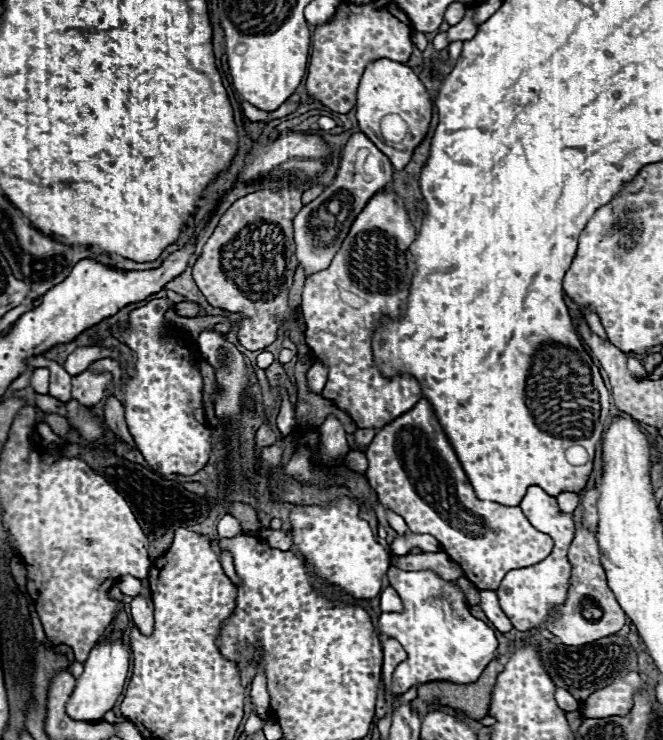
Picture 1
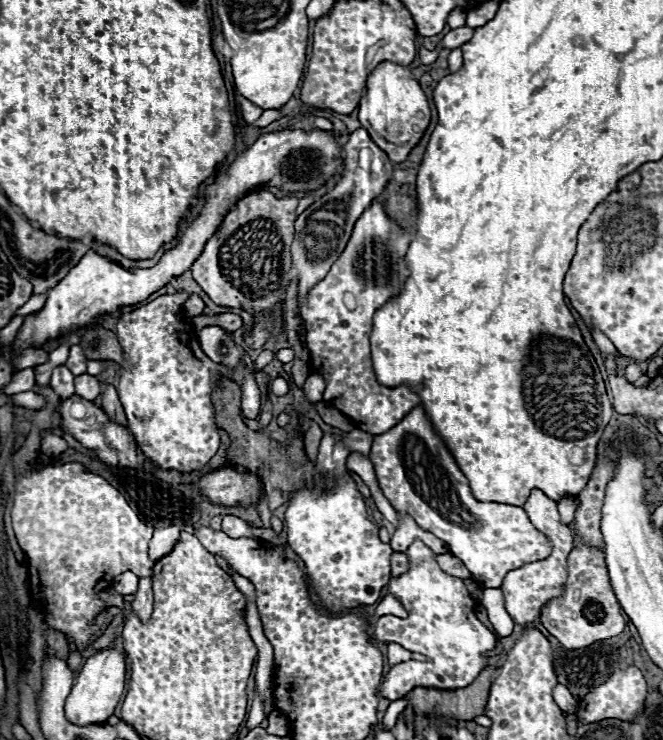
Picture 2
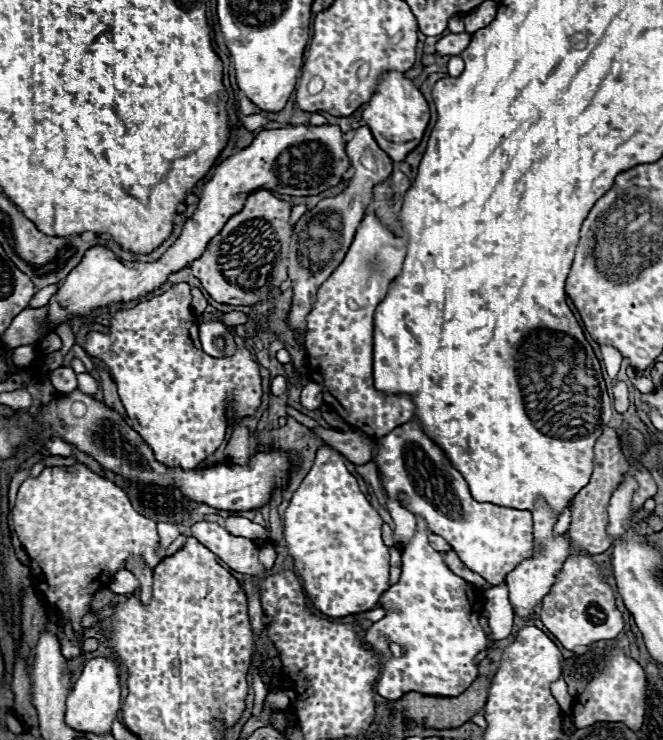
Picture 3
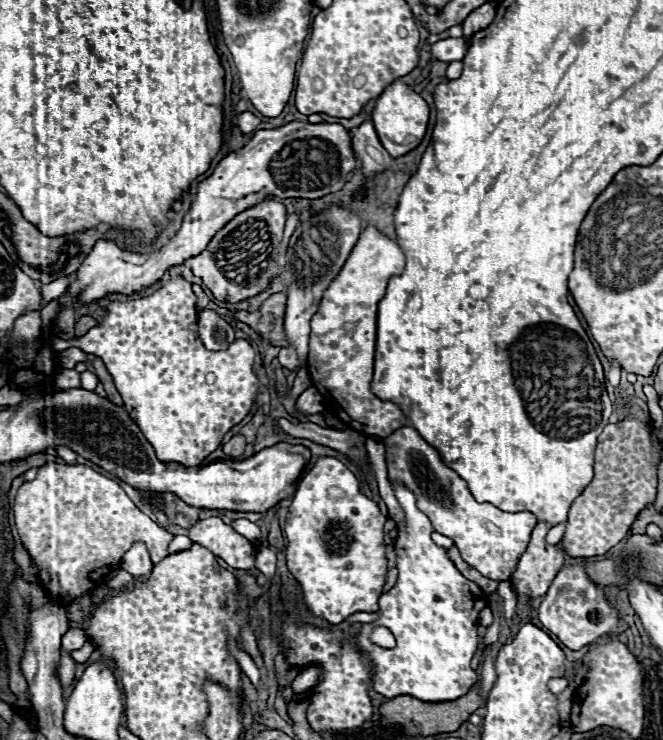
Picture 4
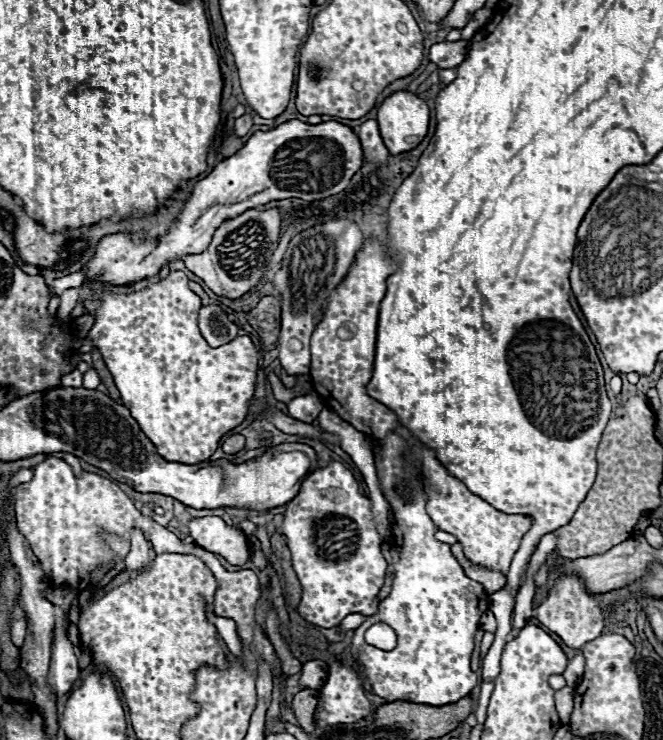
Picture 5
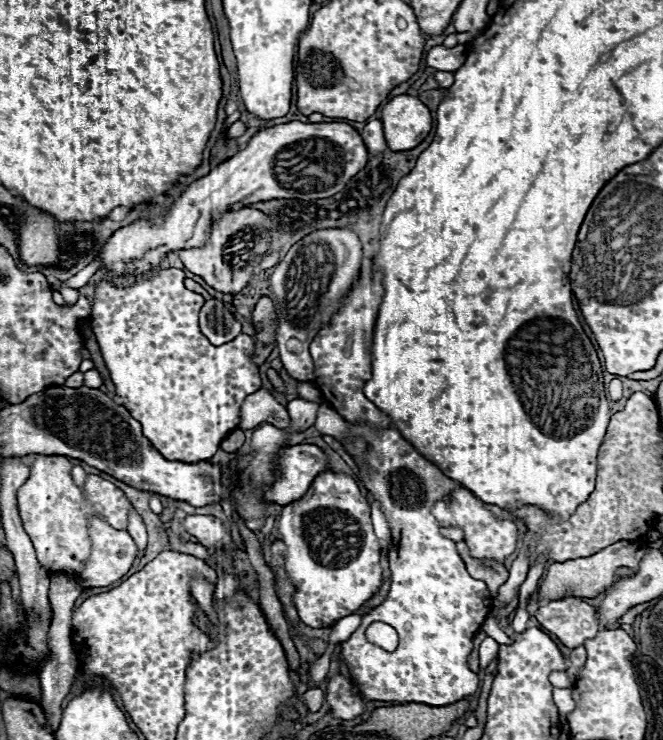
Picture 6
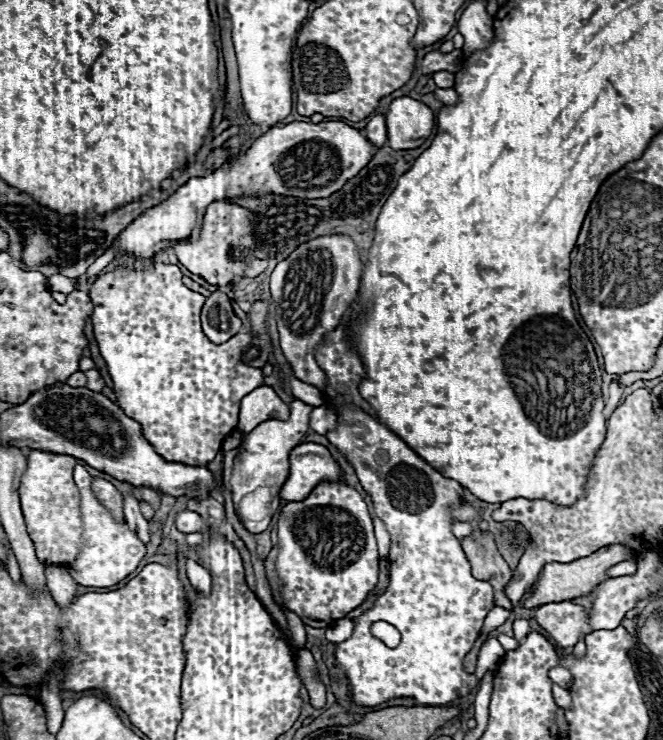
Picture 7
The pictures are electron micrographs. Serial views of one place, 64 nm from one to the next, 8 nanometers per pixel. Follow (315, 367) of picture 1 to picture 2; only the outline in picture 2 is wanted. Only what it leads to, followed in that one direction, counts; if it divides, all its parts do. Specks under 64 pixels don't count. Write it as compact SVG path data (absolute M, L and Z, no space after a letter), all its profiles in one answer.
M312 372L306 378L306 384L304 384L306 400L308 402L318 402L318 400L322 400L322 392L324 392L324 378L318 372Z

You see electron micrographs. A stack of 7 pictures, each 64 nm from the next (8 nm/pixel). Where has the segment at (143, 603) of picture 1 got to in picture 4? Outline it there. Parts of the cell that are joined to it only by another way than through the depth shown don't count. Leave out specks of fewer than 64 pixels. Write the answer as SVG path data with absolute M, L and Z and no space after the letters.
M134 544L126 554L124 560L120 564L120 568L124 568L126 572L134 574L136 578L144 578L152 572L152 562L148 556L148 550L144 548L144 544Z

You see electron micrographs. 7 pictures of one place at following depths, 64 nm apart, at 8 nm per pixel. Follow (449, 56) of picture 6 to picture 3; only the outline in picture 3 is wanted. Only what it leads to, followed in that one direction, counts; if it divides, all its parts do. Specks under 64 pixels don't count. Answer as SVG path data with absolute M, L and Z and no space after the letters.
M460 32L460 34L448 34L448 36L444 36L444 38L440 38L438 42L436 42L436 54L440 54L440 56L444 56L444 54L448 54L448 56L456 56L456 54L460 54L468 44L470 44L470 34L468 32Z

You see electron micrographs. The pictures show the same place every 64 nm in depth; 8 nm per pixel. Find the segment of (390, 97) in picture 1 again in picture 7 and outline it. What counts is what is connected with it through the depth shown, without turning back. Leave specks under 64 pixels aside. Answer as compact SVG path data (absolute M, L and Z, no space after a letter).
M410 96L392 100L384 116L390 148L418 148L428 140L434 128L432 110Z

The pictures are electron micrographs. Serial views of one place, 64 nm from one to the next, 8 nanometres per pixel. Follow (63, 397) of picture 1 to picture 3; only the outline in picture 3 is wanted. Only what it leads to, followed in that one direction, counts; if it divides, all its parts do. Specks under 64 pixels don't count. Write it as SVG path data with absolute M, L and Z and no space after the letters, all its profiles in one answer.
M56 368L50 376L50 382L52 386L60 392L60 394L70 394L74 392L78 386L76 386L76 374L72 368Z

